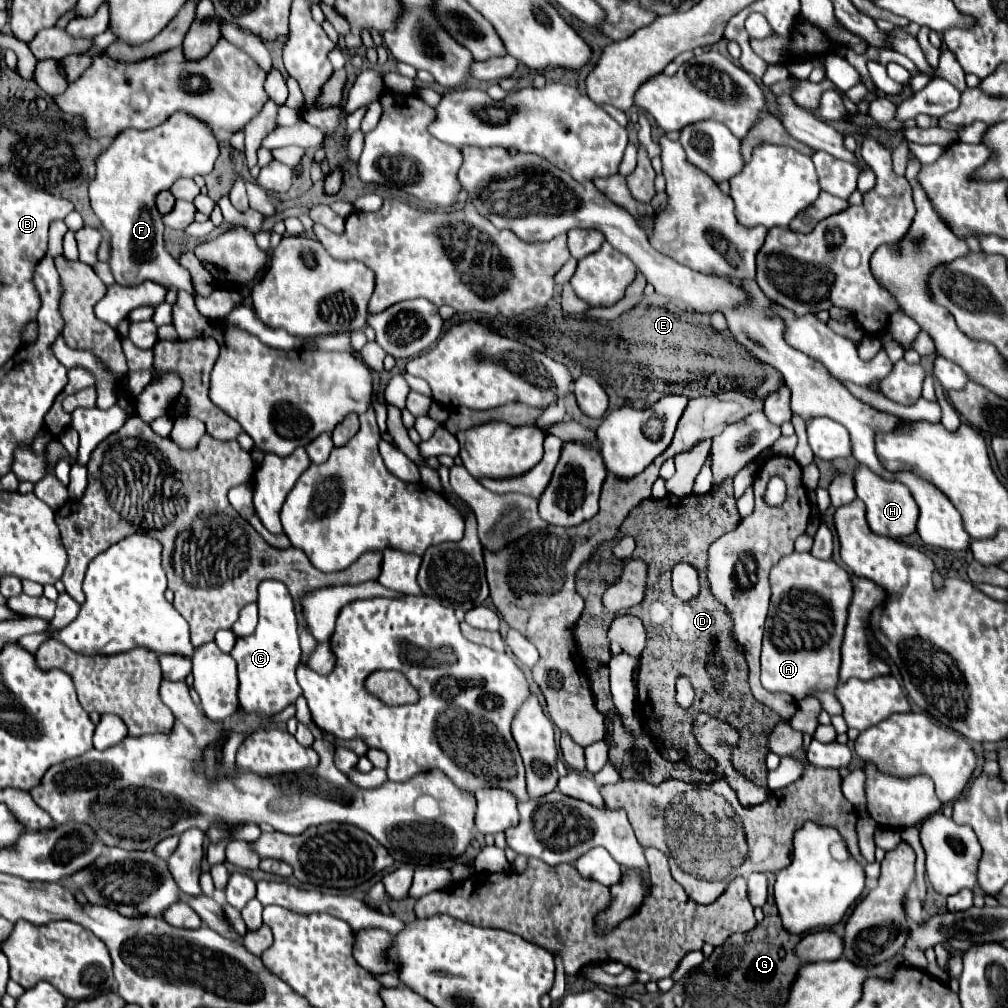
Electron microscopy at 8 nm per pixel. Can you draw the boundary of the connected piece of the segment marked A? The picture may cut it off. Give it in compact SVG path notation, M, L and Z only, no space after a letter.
M798 553L782 557L770 573L772 599L766 619L766 633L762 643L762 673L760 681L768 691L784 691L796 701L804 699L808 691L832 691L838 685L840 647L844 639L844 627L848 619L848 605L852 601L850 575L836 561L822 561L810 553Z

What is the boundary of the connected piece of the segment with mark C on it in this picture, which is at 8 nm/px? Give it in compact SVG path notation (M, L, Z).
M264 581L258 587L260 621L250 637L240 637L232 649L238 663L238 701L248 713L274 717L292 705L302 689L296 681L296 667L300 665L300 643L294 615L294 603L288 589L280 581Z

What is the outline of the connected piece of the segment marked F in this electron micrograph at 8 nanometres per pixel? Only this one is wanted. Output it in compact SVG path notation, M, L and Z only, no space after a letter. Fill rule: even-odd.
M174 113L154 129L126 129L118 133L114 143L96 159L90 203L102 227L112 235L110 267L118 285L136 287L150 279L194 293L190 273L164 247L164 223L156 209L156 195L162 189L170 189L180 177L208 175L218 153L218 141L206 123L188 113Z

